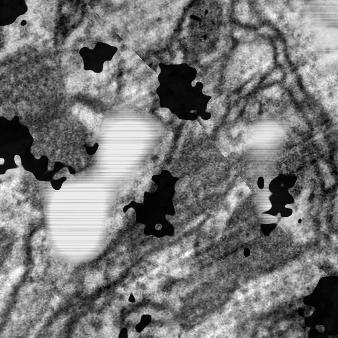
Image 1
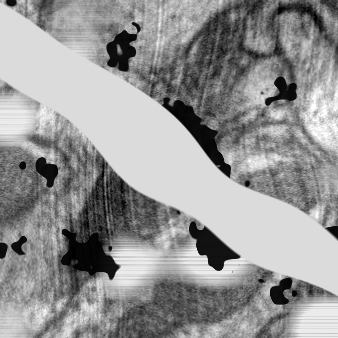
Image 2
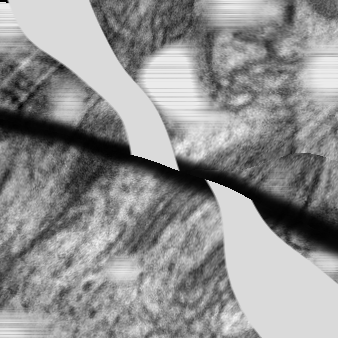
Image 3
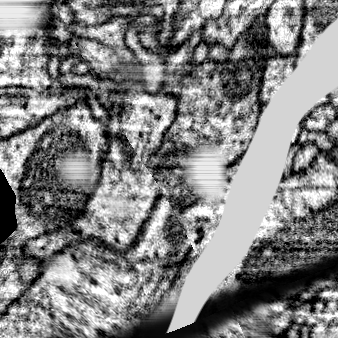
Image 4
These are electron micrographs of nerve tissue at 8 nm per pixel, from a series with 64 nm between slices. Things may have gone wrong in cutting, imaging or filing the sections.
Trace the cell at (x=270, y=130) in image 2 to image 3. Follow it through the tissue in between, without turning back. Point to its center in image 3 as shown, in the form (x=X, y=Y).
(x=274, y=100)

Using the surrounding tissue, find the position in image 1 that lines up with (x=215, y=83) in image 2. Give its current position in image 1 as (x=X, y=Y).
(x=216, y=56)

